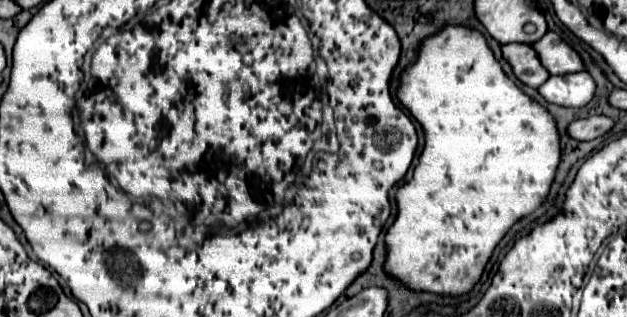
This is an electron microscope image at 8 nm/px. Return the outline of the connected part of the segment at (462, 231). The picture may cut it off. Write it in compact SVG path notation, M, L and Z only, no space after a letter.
M448 26L422 42L416 62L402 74L398 98L422 124L426 146L412 180L396 192L398 216L386 232L386 270L414 290L468 292L510 226L534 212L550 190L560 160L554 118L504 74L484 36L462 26Z

